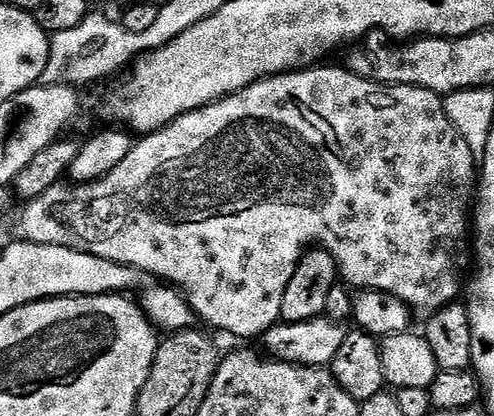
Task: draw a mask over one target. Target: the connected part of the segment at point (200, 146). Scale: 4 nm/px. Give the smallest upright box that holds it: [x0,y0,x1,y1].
[16,67,478,337]

